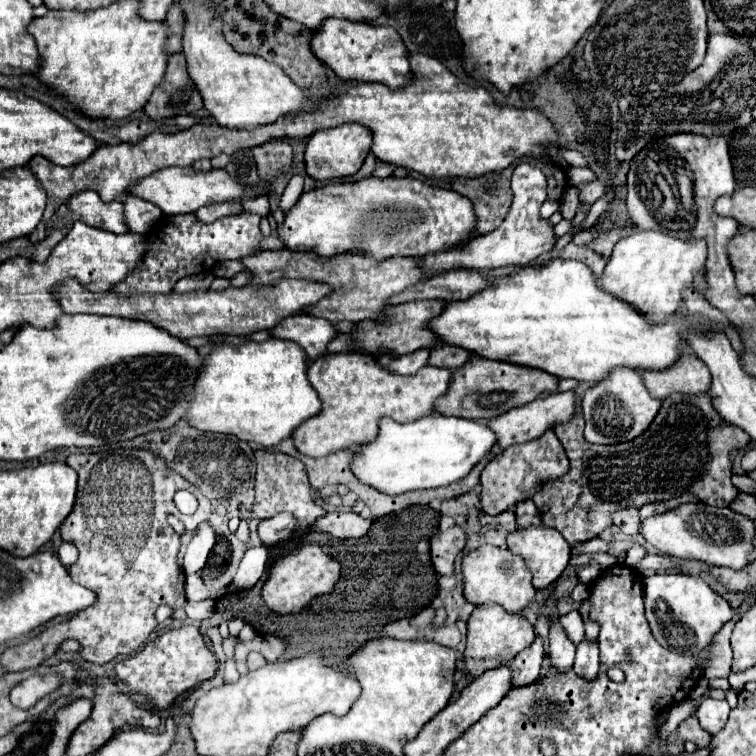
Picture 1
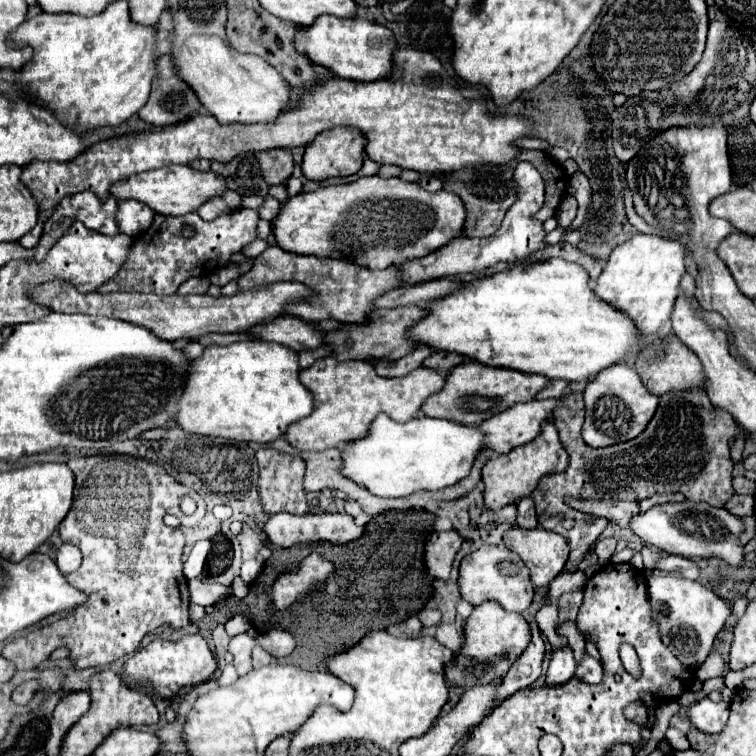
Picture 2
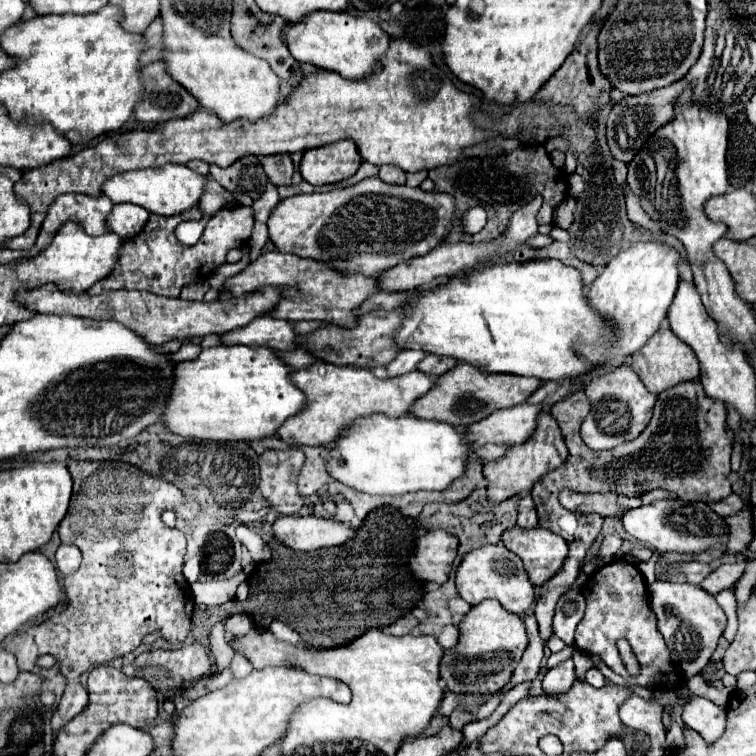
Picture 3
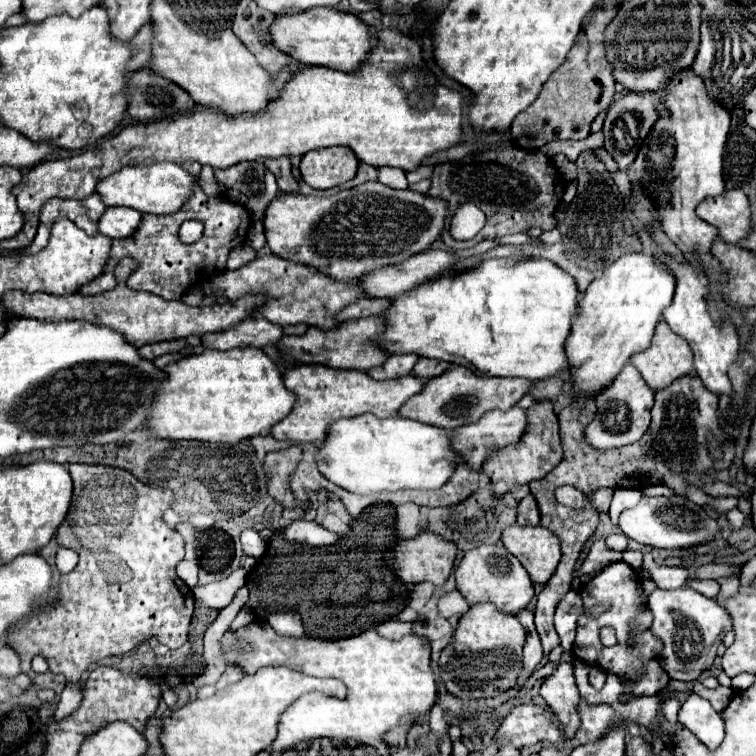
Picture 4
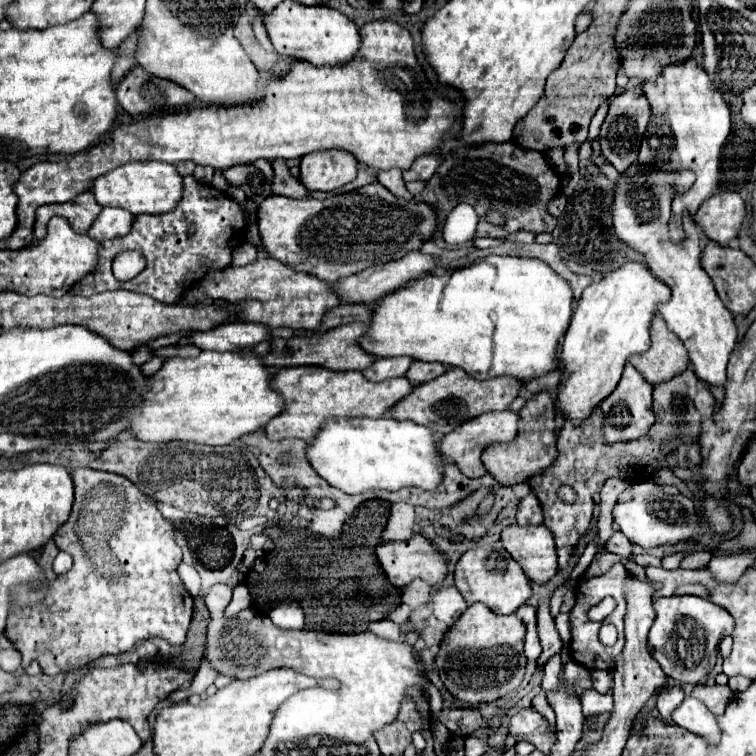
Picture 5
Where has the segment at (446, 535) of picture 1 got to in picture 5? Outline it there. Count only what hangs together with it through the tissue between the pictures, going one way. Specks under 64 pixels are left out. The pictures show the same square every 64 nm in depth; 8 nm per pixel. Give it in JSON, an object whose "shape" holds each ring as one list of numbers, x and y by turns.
{"shape":[[412,534,406,542,384,542,376,548,376,556,384,574,396,588,416,578,428,584,440,584,446,576,444,556,420,534]]}

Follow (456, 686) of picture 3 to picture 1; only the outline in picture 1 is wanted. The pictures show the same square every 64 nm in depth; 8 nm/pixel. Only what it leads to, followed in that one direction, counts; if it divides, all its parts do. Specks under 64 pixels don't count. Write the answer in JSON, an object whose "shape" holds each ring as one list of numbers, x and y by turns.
{"shape":[[476,606,470,620,468,620,468,642,466,642,466,650,464,650,464,672,470,676,470,682,480,678,480,674,494,670,502,664,508,664,518,652,522,652,524,648,528,648,534,640,534,628,532,624,522,616,522,614,510,614,500,606]]}

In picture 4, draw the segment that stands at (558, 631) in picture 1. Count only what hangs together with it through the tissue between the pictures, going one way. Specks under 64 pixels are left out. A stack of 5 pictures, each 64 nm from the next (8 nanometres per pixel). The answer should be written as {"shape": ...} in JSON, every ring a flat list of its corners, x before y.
{"shape":[[560,664,554,676,544,680,540,694,558,716,560,726,564,730,564,738,572,738,580,728,580,716,578,716,580,694,574,682,572,664]]}

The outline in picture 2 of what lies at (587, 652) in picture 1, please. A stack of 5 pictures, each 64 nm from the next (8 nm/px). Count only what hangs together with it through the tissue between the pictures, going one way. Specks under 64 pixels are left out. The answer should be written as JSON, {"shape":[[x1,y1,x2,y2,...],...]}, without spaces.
{"shape":[[584,654,582,662,576,668,576,676,588,684,600,684,602,682,602,666,592,656]]}

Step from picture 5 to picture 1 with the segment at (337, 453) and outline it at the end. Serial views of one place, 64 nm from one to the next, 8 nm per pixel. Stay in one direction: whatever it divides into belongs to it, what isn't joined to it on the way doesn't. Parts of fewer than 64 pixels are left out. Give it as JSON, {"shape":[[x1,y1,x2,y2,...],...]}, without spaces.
{"shape":[[428,414,420,420,398,424,384,416,378,422,378,436,360,446,354,454,350,468,352,474,372,486,374,490,390,496,406,494,422,488,440,488,462,480,496,444,496,436,482,420,464,420,442,414]]}

